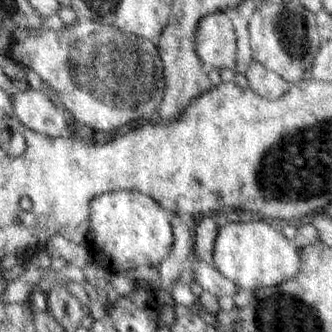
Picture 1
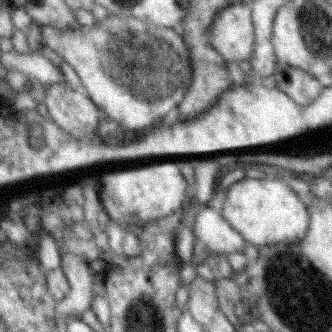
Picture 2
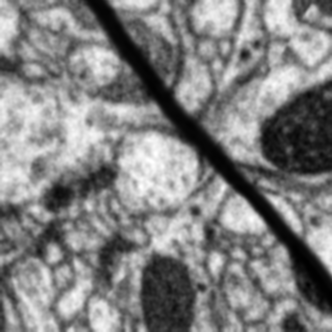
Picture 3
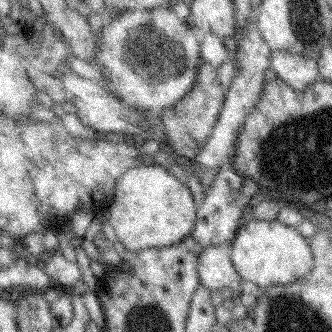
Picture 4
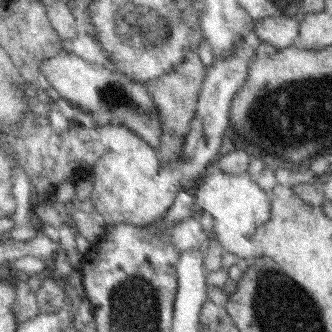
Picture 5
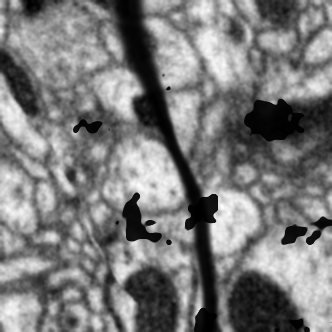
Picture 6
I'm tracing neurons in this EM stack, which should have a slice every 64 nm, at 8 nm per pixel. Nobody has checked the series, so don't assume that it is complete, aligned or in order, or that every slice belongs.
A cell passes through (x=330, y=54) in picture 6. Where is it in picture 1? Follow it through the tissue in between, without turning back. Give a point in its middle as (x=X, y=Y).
(x=331, y=63)

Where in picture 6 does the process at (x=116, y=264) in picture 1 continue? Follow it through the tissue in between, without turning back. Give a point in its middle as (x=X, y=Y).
(x=144, y=176)

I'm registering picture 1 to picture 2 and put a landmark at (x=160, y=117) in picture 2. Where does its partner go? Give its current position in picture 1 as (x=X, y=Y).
(x=135, y=126)

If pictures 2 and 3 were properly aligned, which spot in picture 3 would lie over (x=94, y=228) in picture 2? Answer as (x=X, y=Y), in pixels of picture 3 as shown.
(x=108, y=223)

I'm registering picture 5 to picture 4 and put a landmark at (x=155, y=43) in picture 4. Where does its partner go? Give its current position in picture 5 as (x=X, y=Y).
(x=135, y=16)

